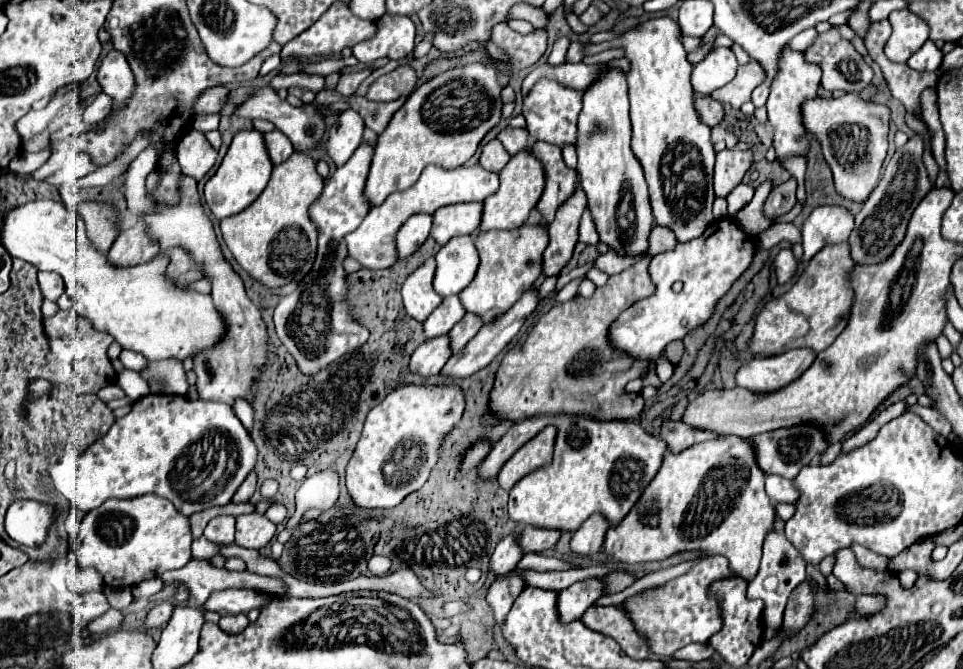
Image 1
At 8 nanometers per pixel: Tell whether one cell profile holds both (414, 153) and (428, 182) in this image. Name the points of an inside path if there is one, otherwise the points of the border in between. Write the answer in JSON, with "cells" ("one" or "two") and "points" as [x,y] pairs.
{"cells":"two","points":[[370,207],[380,205],[390,194],[410,189],[419,180],[425,167],[429,165],[439,165],[439,167],[446,170],[456,169],[465,165]]}

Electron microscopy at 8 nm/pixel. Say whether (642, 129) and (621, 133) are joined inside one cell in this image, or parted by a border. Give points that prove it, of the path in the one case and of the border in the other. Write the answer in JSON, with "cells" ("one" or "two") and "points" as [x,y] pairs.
{"cells":"two","points":[[626,77],[630,101],[630,122],[632,125],[630,144],[633,153],[638,157],[638,162],[641,162],[647,184]]}

